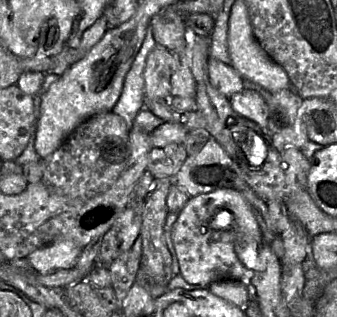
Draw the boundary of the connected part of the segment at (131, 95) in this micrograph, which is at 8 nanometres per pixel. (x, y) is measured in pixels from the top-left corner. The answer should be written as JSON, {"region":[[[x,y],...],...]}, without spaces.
{"region":[[[149,26],[141,43],[141,47],[125,77],[121,96],[112,110],[115,114],[123,118],[128,130],[140,110],[144,108],[144,70],[147,57],[156,45],[157,43],[154,40],[151,27]]]}

